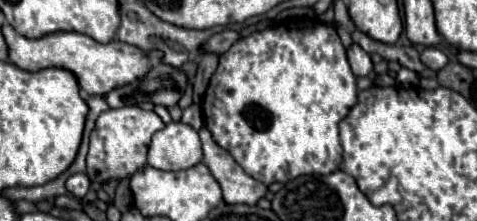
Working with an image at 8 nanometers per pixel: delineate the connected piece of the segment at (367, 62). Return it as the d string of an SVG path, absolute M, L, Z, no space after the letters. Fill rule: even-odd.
M351 44L347 48L347 60L349 60L351 70L353 70L355 76L369 76L373 72L371 58L359 44Z

